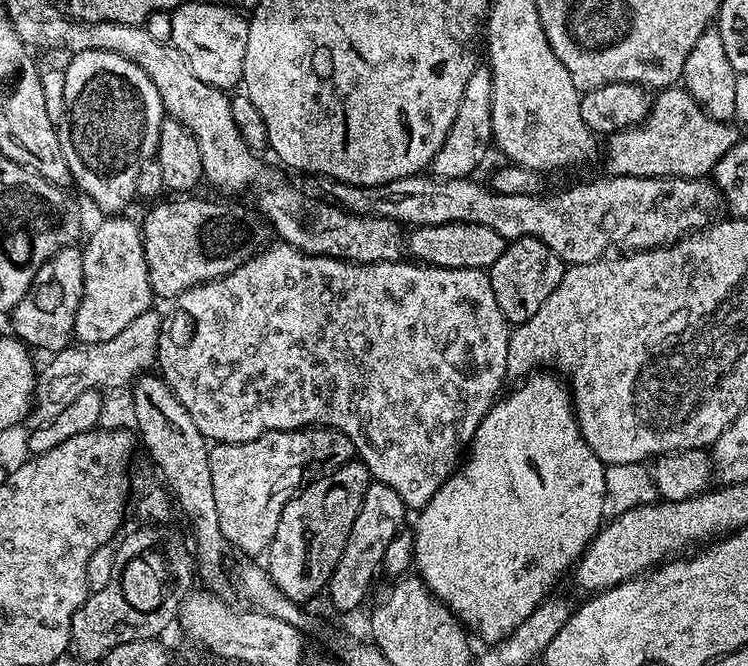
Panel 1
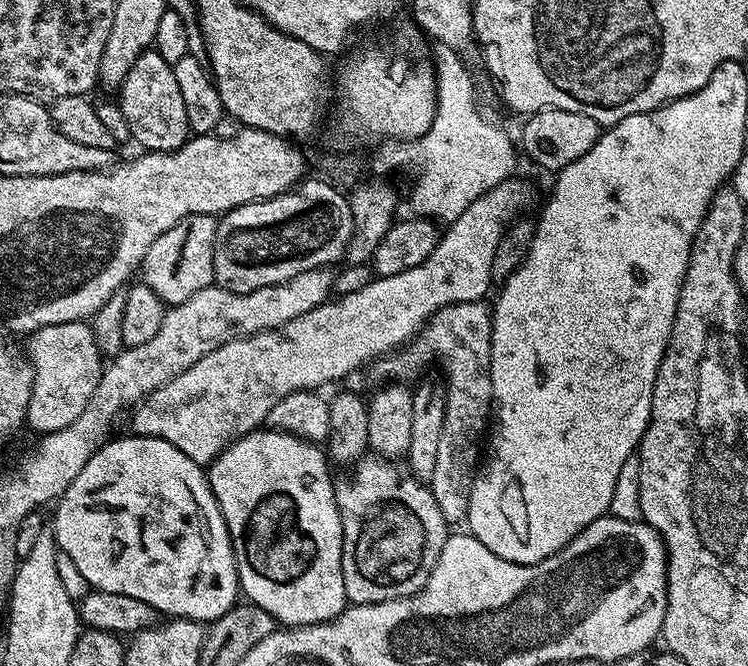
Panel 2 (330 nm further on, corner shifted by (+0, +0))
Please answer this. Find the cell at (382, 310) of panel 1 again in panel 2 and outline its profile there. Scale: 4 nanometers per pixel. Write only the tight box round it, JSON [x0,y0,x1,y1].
[375,300,494,526]

